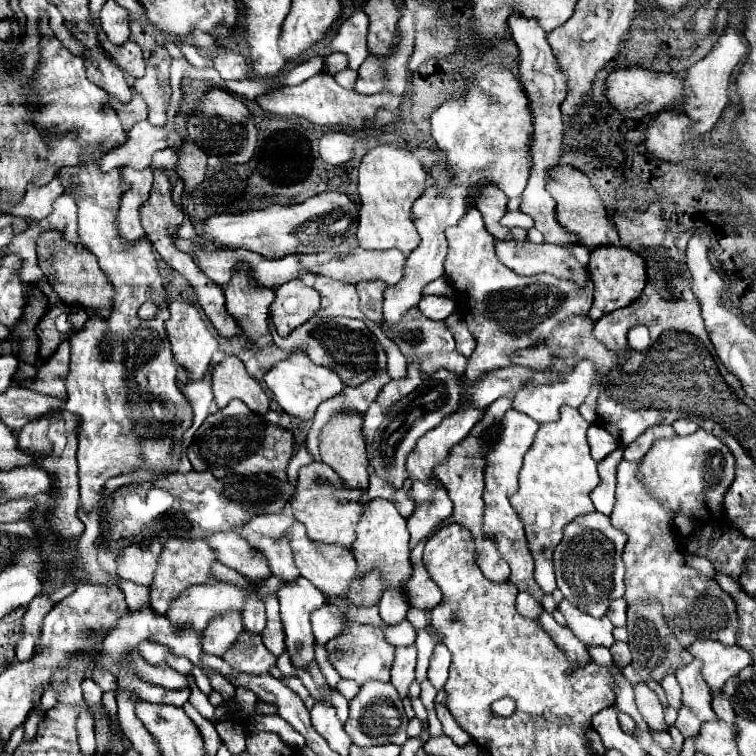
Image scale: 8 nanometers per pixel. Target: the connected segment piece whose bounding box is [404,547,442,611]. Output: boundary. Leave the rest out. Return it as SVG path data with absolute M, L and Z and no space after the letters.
M414 547L412 549L412 567L414 567L414 573L412 573L410 581L406 583L404 595L408 597L412 607L430 611L432 607L436 607L442 601L442 591L432 581L428 571L424 569L420 557L422 557L422 547Z

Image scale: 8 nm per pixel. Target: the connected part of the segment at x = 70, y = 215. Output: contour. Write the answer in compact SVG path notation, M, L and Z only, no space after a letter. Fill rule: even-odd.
M64 193L60 195L52 205L52 215L42 219L38 223L40 231L56 229L62 231L64 239L78 243L78 231L76 231L76 195Z

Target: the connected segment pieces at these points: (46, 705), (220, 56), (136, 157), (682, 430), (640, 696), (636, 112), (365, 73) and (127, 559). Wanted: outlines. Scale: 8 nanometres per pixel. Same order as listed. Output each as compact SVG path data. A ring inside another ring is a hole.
M48 687L42 695L42 701L40 701L40 719L44 719L46 715L46 709L52 709L56 705L56 693L52 687Z
M194 31L192 37L194 37L194 45L198 49L204 49L206 55L212 57L214 69L220 73L220 77L224 81L246 79L246 67L250 67L250 65L248 65L248 59L242 53L216 45L214 37L208 35L208 33L202 33L202 31Z
M148 121L136 123L128 135L130 135L128 143L124 143L122 147L118 147L112 153L106 153L102 157L102 161L100 161L102 171L122 167L122 165L126 165L126 167L130 165L134 169L144 169L150 165L152 155L166 147L164 129L154 127Z
M678 419L678 421L672 423L672 427L680 435L690 435L690 433L694 433L698 429L698 425L694 421L690 421L690 419Z
M638 683L634 685L634 695L636 695L636 707L642 713L642 719L646 721L646 725L654 731L666 731L664 707L660 705L654 691L650 691L646 683Z
M642 67L614 69L610 71L604 83L604 95L608 103L628 119L642 119L646 115L656 115L664 109L672 109L672 105L680 103L682 91L684 91L684 81L678 75L646 71Z
M370 55L362 63L354 89L362 95L374 95L374 93L384 91L384 73L382 73L382 63L378 57Z
M157 537L153 538L146 547L138 543L130 543L126 549L122 549L122 555L116 557L118 575L122 579L148 587L152 583L162 549L163 544Z

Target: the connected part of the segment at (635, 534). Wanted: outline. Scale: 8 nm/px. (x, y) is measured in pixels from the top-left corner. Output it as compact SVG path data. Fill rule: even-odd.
M622 461L618 465L618 485L616 485L616 503L610 513L610 521L616 529L628 535L622 559L626 563L626 593L624 601L656 601L662 605L662 615L680 641L682 647L688 647L696 639L716 639L724 645L736 645L738 633L738 615L734 599L720 589L714 579L692 571L690 565L680 555L678 543L672 537L672 519L670 511L662 507L656 499L650 497L646 487L634 477L640 463Z

